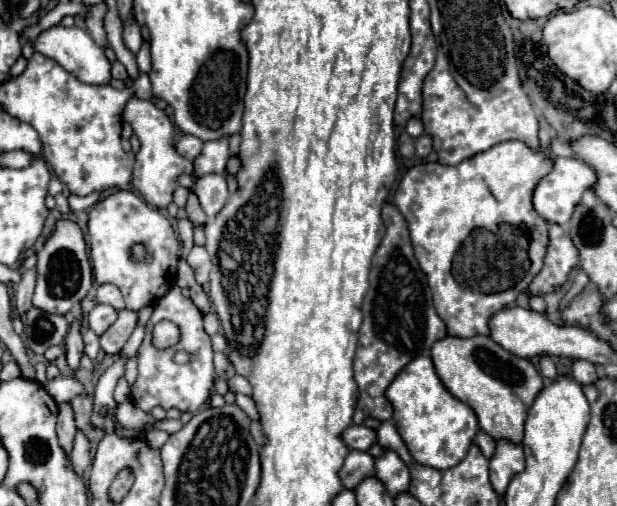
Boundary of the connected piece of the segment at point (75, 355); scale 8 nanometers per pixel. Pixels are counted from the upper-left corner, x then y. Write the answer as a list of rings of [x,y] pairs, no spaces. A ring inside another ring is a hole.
[[[76,315],[76,319],[70,325],[68,339],[66,339],[66,357],[68,357],[68,367],[72,371],[80,369],[82,355],[84,355],[84,343],[82,343],[82,335],[80,335],[80,315]]]

